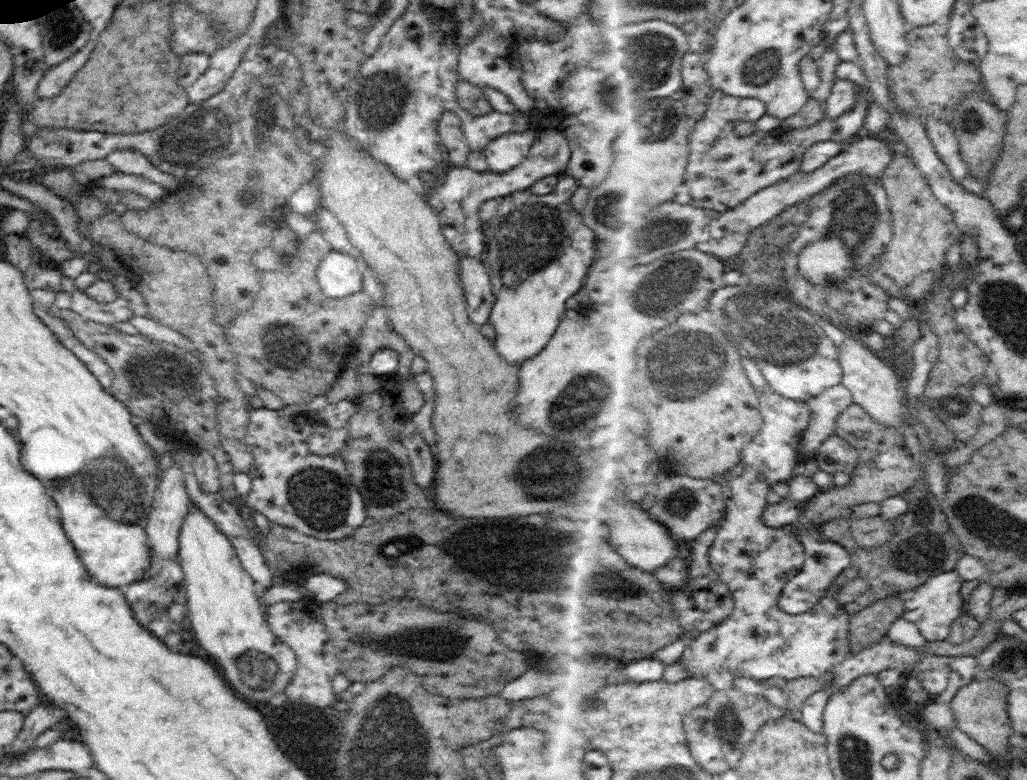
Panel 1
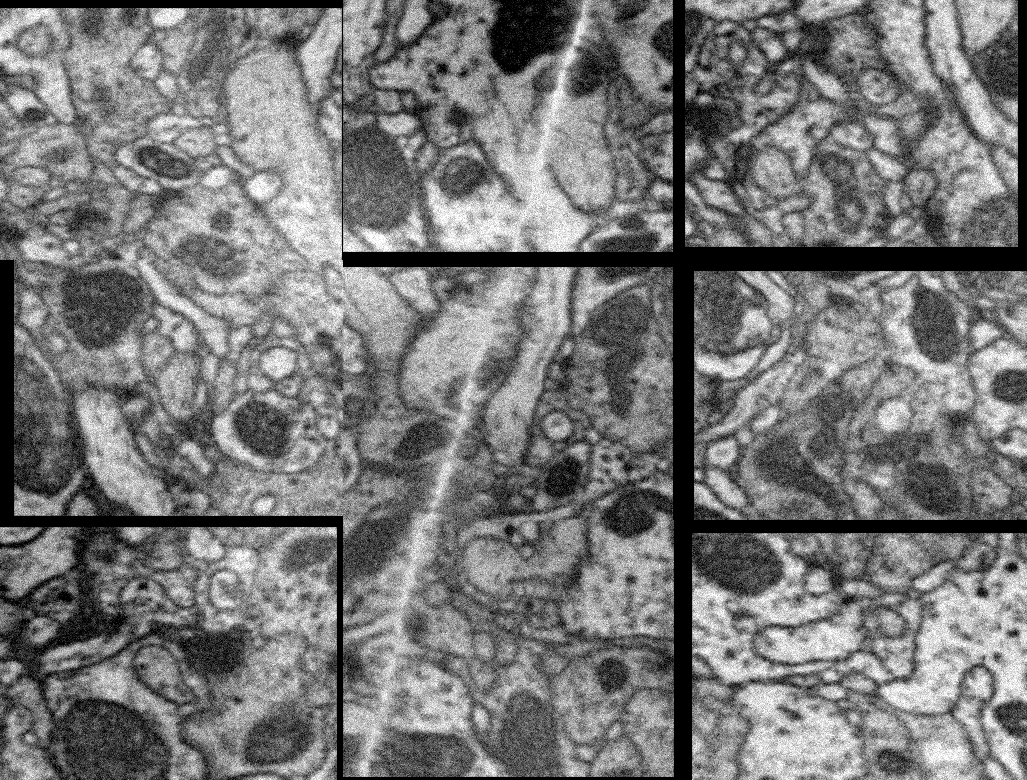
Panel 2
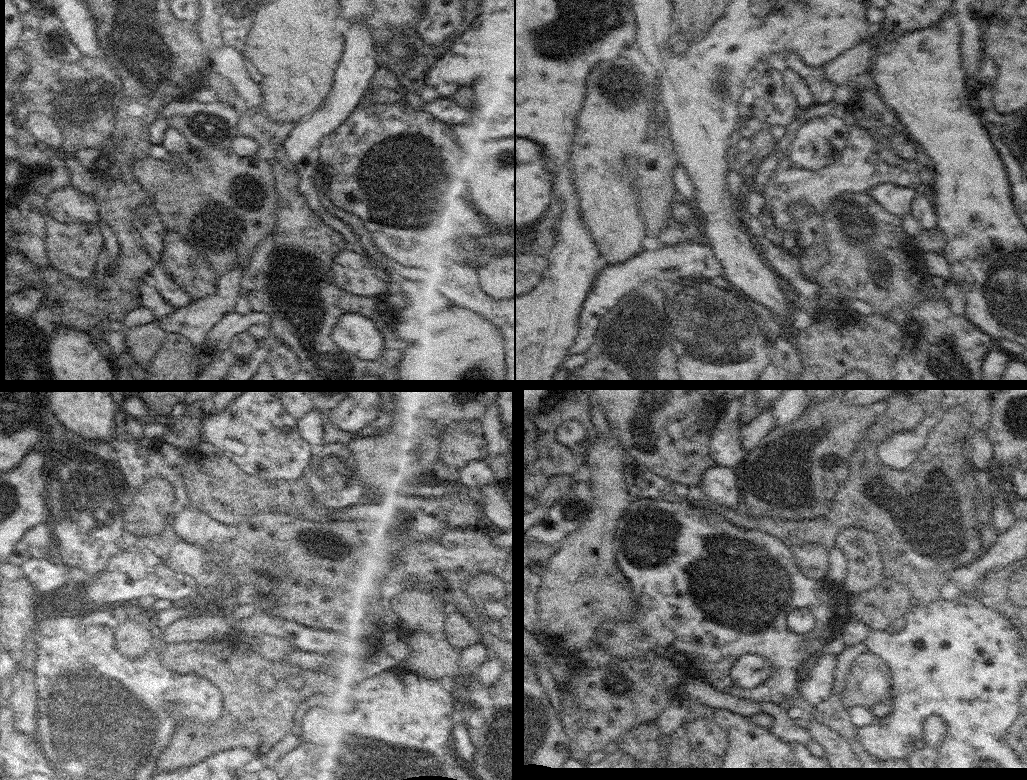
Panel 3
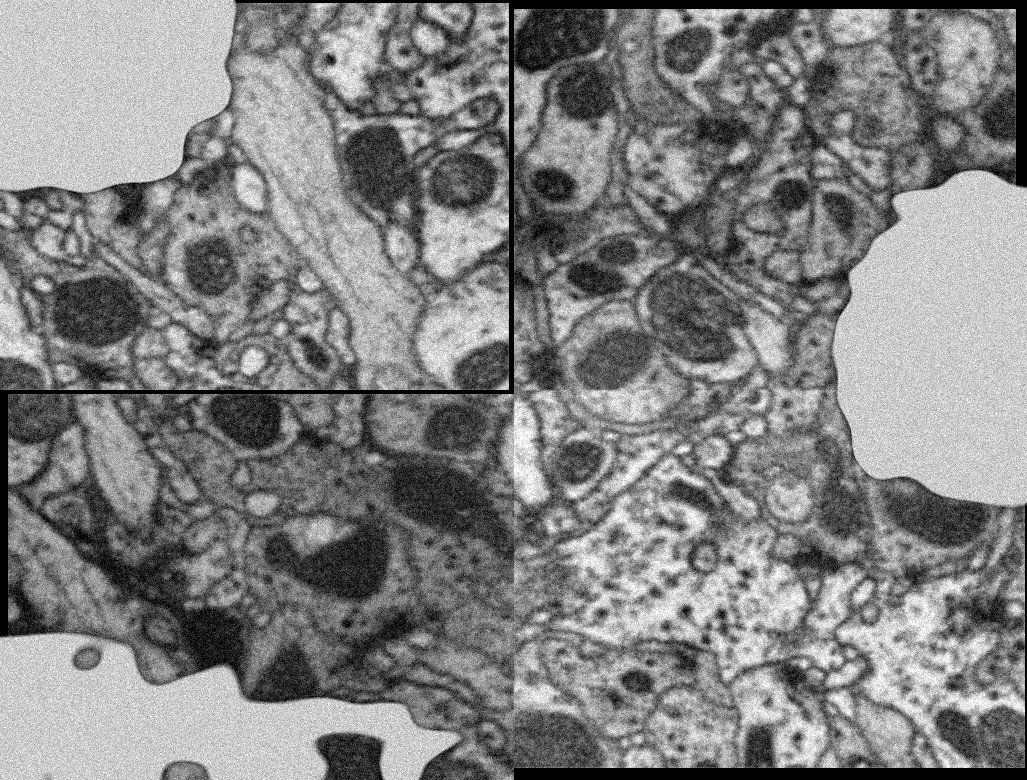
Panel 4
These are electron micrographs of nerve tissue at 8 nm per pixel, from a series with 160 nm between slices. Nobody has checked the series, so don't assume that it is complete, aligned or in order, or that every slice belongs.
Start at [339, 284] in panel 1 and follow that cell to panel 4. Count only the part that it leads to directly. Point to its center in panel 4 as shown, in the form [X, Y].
[250, 188]

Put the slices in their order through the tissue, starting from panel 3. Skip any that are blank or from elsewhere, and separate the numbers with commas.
3, 2, 4, 1

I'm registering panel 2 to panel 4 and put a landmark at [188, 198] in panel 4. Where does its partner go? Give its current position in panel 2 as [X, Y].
[190, 209]

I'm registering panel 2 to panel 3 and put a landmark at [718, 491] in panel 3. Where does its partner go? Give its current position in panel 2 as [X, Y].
[718, 476]

